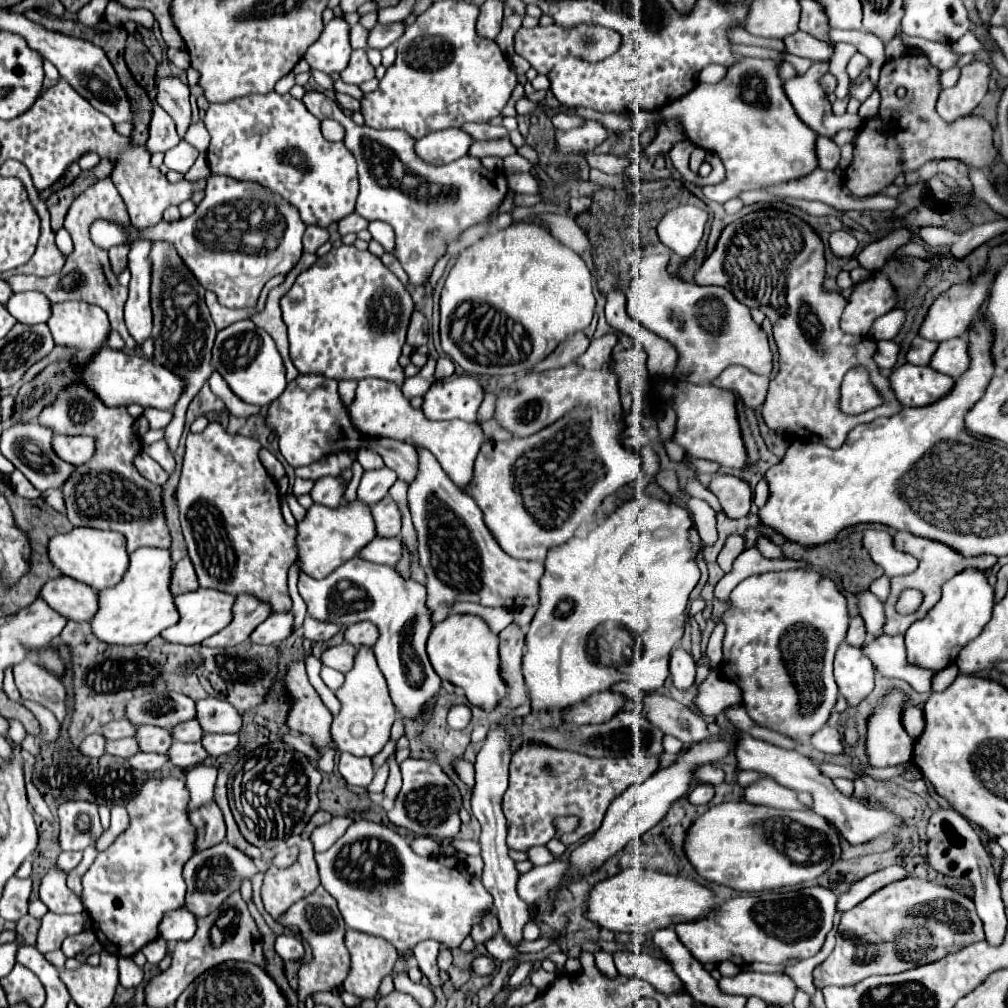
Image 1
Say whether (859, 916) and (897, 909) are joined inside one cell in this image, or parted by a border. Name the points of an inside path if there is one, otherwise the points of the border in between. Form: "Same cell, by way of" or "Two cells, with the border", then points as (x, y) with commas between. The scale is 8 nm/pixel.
Same cell, by way of (879, 913)

